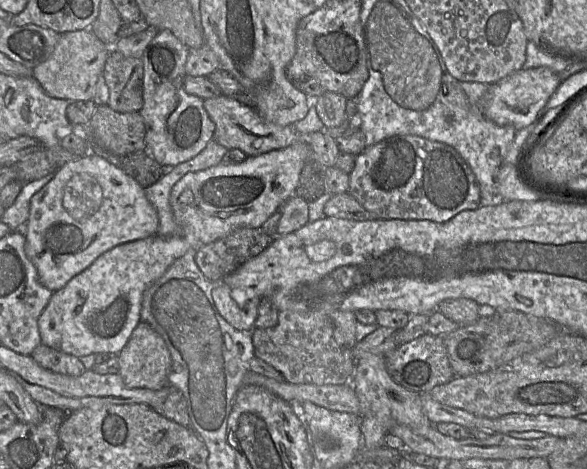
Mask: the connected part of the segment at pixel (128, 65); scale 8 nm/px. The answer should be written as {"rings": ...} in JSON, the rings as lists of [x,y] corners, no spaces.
{"rings":[[[111,49],[106,60],[104,80],[109,90],[107,106],[119,113],[139,112],[143,107],[141,58],[126,57]]]}

